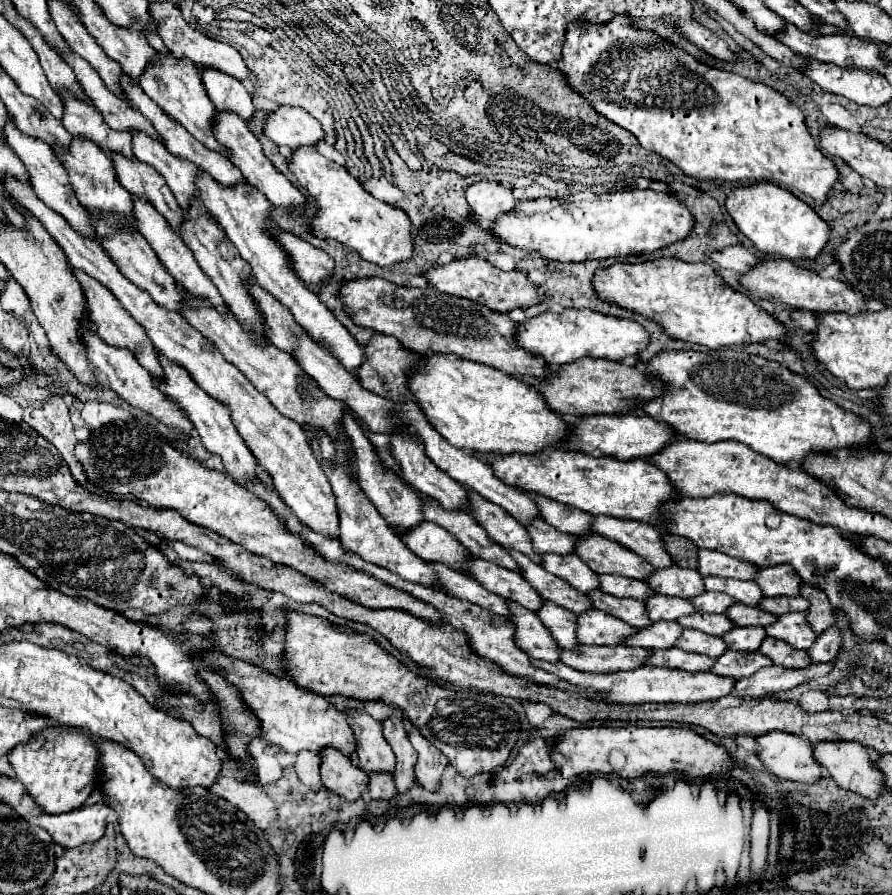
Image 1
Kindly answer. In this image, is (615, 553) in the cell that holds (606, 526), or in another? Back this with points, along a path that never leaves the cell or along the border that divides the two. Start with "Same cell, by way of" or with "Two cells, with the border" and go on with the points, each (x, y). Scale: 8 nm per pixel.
Two cells, with the border (595, 532), (602, 535), (602, 537), (607, 537), (612, 541), (616, 541), (616, 543), (620, 543), (620, 545), (627, 547), (635, 553)

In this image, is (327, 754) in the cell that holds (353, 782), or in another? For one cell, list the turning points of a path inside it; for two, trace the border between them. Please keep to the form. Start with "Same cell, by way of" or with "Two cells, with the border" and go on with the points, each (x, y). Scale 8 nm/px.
Same cell, by way of (341, 766)

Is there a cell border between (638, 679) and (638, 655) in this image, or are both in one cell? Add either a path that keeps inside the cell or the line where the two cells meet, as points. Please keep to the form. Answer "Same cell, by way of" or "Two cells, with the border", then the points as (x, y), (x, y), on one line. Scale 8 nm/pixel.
Two cells, with the border (561, 662), (568, 665), (568, 667), (572, 667), (572, 669), (576, 669), (576, 671), (591, 674), (633, 671), (645, 665)

